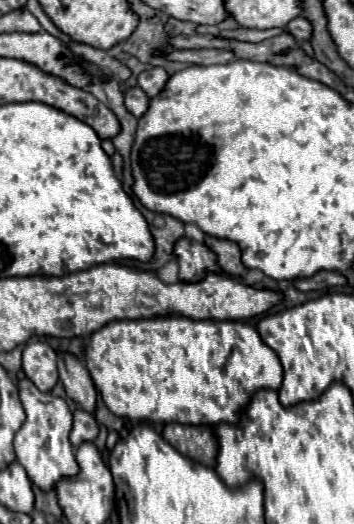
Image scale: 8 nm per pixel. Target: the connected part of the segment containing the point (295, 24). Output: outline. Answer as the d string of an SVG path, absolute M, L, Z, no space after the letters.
M299 16L299 18L291 20L291 22L287 24L287 30L289 30L289 34L293 34L295 40L299 40L299 42L311 40L311 36L313 36L313 24L311 24L305 16Z

